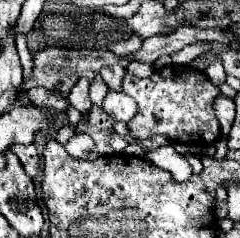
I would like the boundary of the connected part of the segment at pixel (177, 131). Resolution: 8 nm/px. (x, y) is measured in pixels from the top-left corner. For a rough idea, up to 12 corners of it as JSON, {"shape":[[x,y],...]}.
{"shape":[[194,66],[144,80],[126,72],[138,104],[134,140],[156,134],[208,146],[220,124],[220,90]]}

